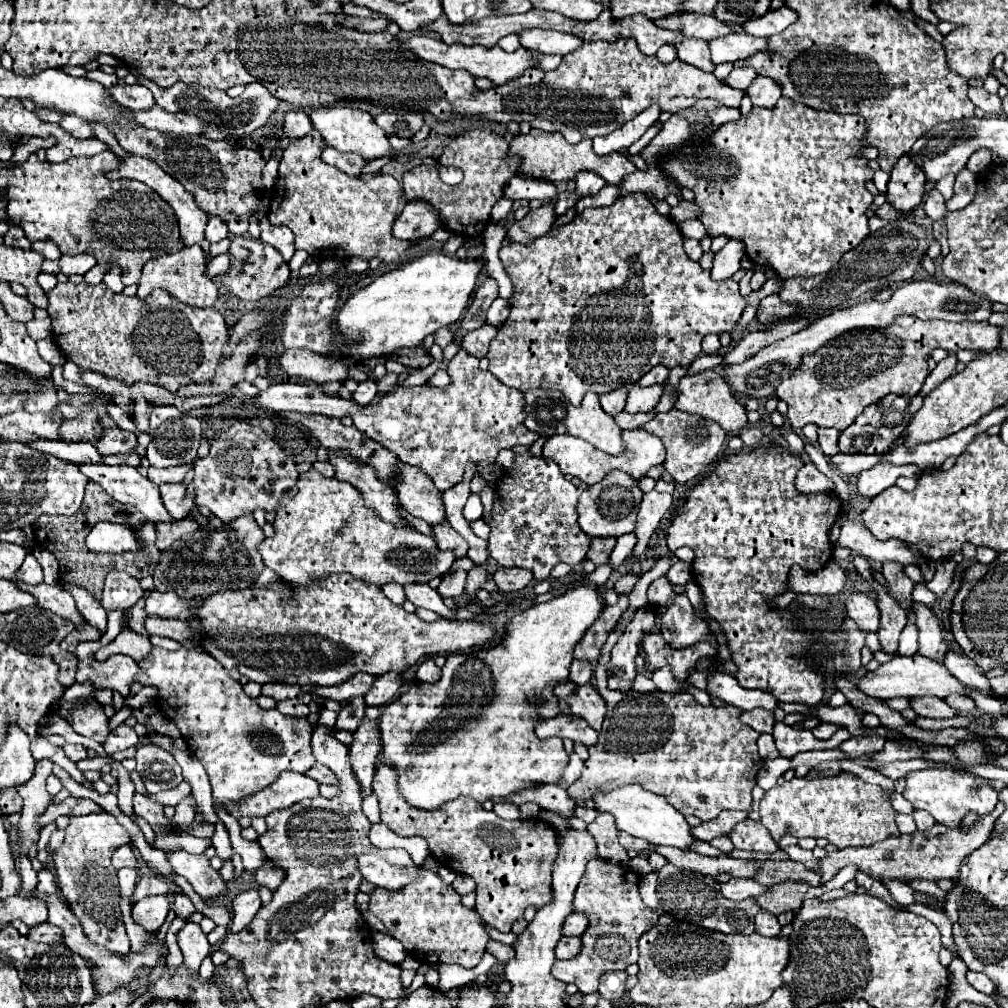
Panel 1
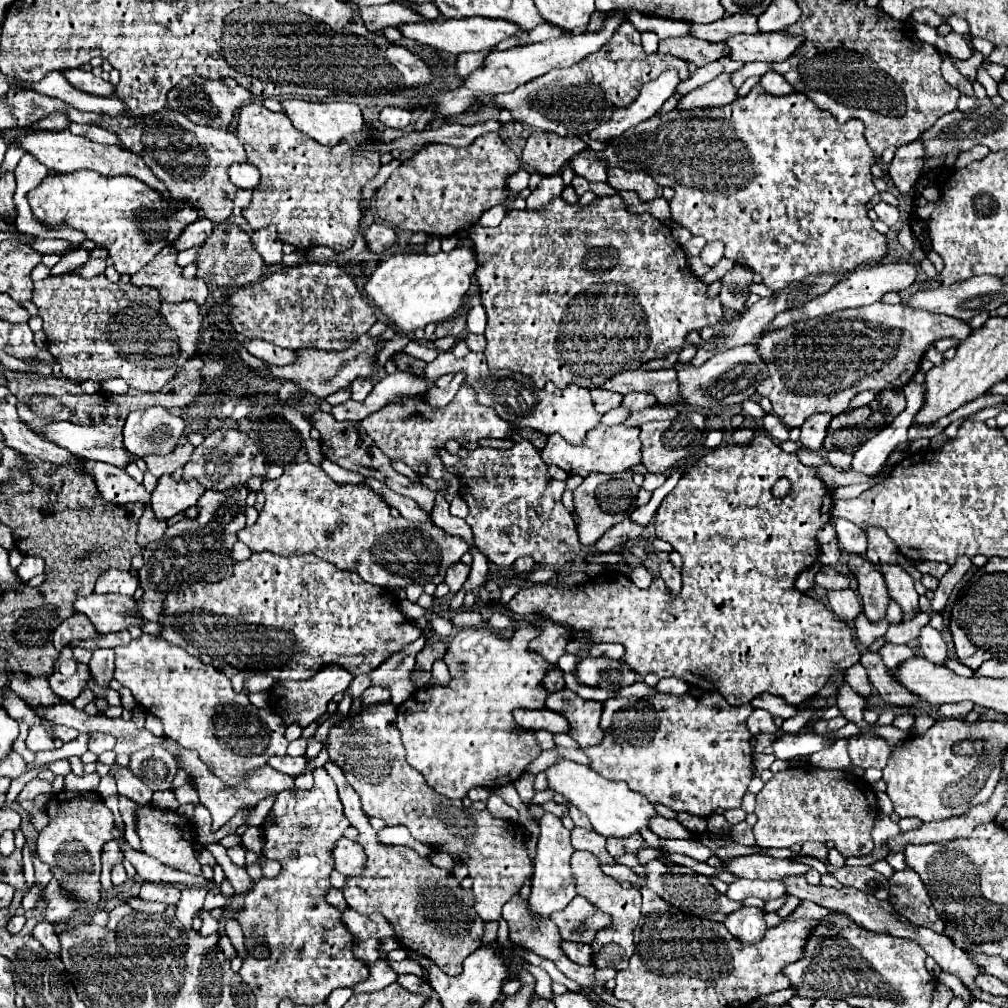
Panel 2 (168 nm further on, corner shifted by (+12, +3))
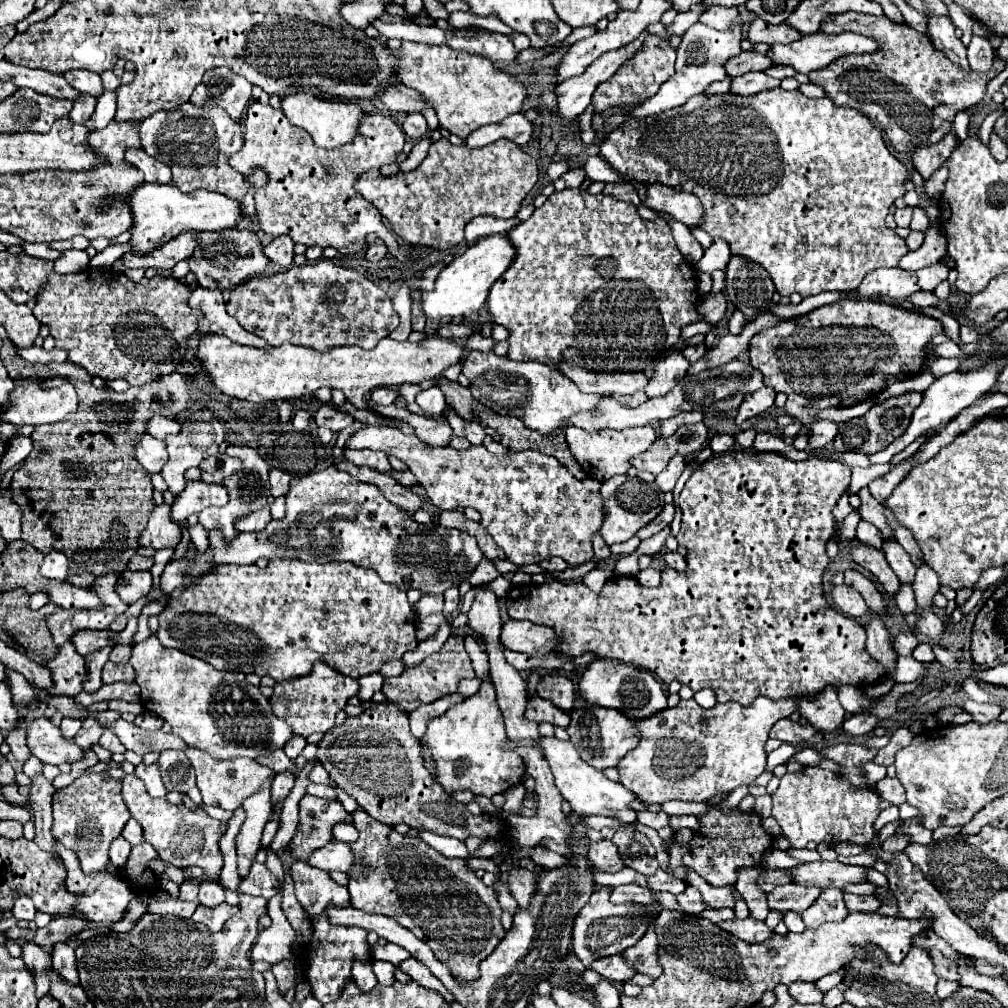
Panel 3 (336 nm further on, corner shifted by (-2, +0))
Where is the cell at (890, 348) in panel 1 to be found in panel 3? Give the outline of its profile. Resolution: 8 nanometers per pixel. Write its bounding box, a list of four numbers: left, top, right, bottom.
[748,299,944,429]

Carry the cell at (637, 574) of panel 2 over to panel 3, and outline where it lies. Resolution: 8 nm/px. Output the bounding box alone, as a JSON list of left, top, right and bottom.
[636,567,660,587]

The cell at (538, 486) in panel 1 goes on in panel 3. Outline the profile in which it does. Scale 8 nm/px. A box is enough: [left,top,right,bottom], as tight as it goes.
[348,425,602,567]

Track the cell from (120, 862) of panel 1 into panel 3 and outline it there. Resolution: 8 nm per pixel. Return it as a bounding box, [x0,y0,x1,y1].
[110,837,132,869]

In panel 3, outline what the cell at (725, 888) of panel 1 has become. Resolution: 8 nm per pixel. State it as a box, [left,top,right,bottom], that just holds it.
[768,883,820,913]

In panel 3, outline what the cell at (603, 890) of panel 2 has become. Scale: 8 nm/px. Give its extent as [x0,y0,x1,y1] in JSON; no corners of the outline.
[622,915,662,979]

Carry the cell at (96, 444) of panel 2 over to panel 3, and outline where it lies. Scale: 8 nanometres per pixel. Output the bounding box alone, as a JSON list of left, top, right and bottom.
[134,433,168,473]

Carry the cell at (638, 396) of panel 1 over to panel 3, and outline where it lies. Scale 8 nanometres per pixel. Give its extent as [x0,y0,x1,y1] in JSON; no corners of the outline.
[646,351,690,397]

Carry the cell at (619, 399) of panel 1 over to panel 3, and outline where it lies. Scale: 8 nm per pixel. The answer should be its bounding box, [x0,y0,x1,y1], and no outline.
[614,391,648,407]

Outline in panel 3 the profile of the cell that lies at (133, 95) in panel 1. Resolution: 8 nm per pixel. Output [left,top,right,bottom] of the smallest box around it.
[64,71,104,97]

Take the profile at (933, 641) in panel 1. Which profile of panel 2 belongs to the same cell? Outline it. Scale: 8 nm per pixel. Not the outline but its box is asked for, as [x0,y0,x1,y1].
[880,564,918,620]

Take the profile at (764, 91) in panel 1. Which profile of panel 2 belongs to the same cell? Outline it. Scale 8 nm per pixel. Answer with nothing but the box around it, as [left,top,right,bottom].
[760,72,794,96]

